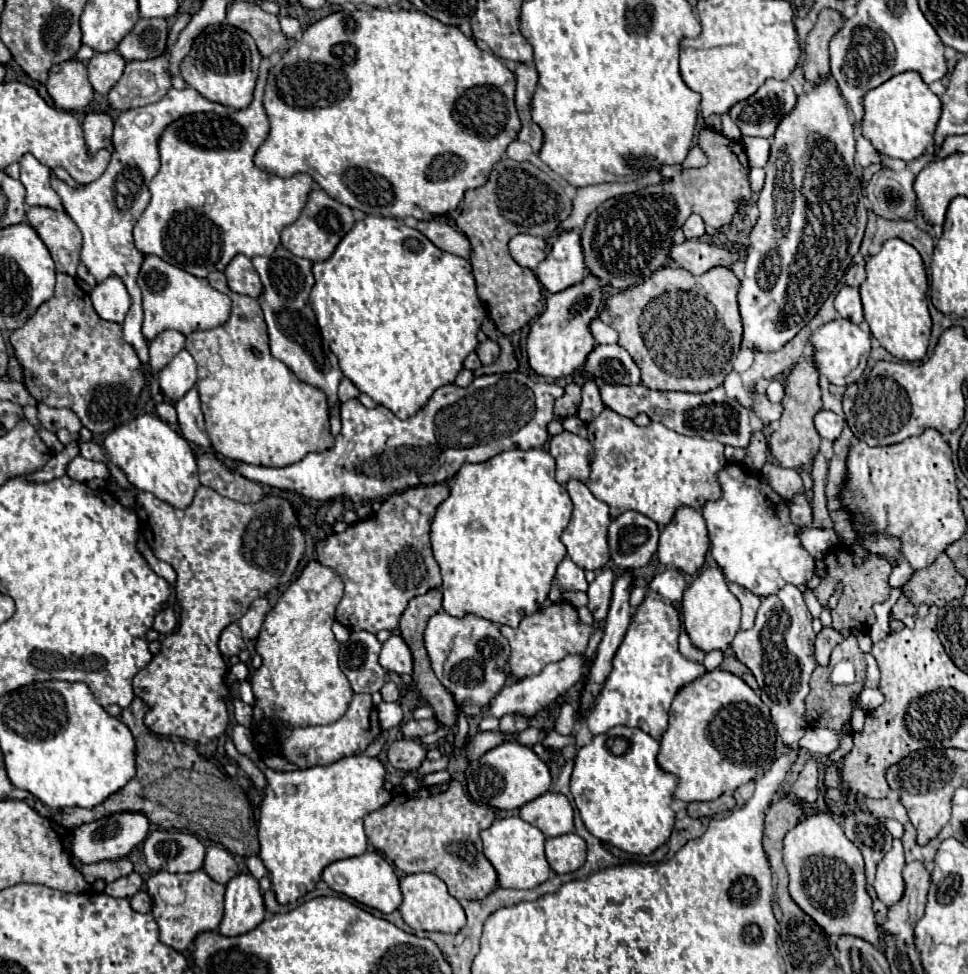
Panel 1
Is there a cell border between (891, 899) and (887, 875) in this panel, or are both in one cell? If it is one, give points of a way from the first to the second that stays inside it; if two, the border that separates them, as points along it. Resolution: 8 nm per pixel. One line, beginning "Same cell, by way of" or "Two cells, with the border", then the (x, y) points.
Same cell, by way of (894, 886)

